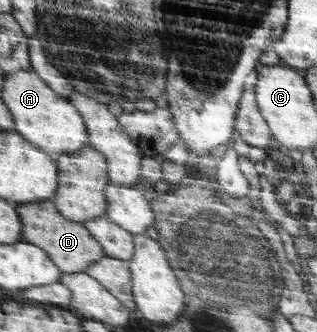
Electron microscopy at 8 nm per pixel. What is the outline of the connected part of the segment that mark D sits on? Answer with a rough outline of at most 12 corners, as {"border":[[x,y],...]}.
{"border":[[50,199],[16,204],[20,240],[45,249],[62,273],[106,255],[85,224]]}

